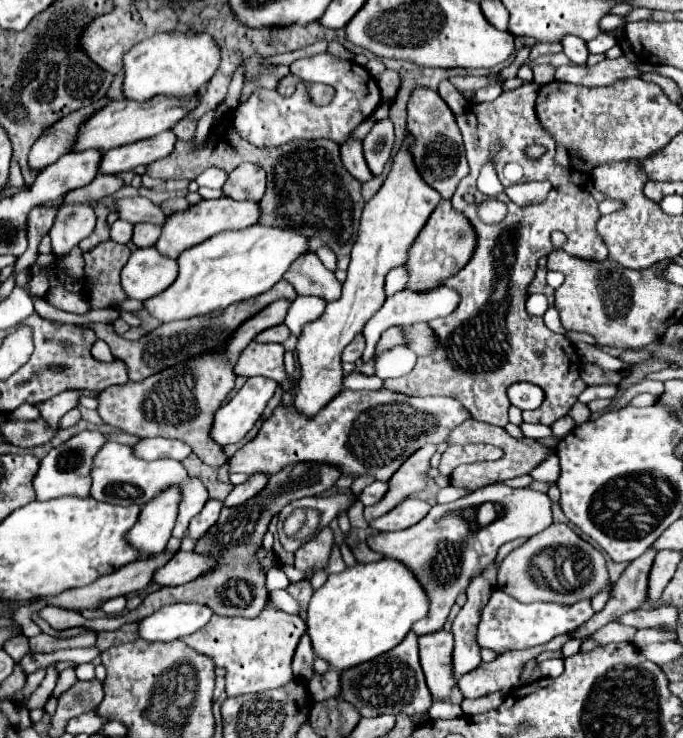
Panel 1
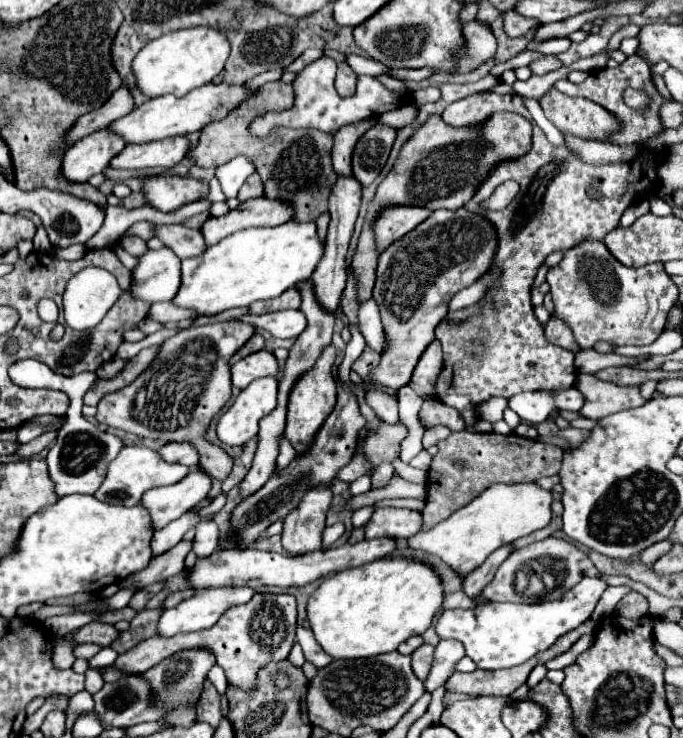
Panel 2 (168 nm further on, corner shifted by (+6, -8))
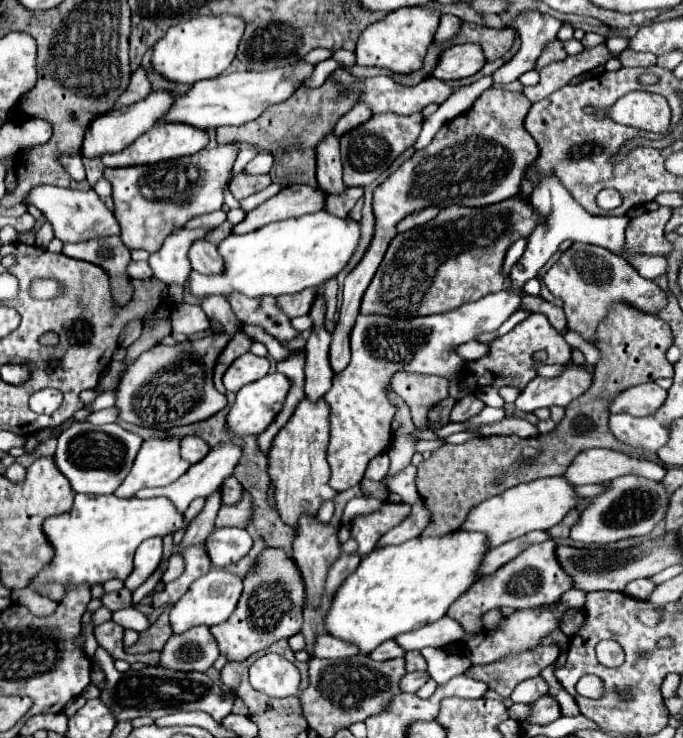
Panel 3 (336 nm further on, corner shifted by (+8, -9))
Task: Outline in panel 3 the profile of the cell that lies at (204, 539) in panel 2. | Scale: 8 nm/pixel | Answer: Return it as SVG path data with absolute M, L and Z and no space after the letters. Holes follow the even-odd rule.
M240 527L214 529L214 533L206 541L206 549L214 567L226 567L240 561L250 551L250 547L252 539L246 529Z

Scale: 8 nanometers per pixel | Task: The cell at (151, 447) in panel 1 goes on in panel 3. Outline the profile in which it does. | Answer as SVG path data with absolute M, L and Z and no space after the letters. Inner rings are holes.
M184 437L182 439L182 447L180 447L180 453L186 461L190 463L198 463L206 453L210 451L208 443L200 437Z

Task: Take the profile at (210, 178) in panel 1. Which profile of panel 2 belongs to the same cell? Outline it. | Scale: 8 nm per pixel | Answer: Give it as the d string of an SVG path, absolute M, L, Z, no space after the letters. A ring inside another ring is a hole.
M234 158L230 162L226 162L224 166L216 168L216 178L220 182L222 192L226 194L226 198L236 198L240 186L244 184L244 180L254 172L254 166L246 162L246 158Z

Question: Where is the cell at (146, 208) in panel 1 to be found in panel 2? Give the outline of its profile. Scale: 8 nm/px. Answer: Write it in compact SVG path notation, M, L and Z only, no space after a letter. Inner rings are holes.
M152 224L154 236L160 238L172 252L176 252L178 258L190 258L198 256L206 250L204 238L198 230L184 228L180 224Z

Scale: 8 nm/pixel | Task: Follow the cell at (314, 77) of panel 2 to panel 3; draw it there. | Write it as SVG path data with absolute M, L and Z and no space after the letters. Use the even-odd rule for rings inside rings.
M336 69L332 75L336 75L336 79L340 79L344 85L352 85L356 83L360 89L362 89L362 103L370 105L372 113L398 113L398 115L412 115L416 111L422 111L426 105L430 103L444 103L454 91L450 89L448 83L440 81L440 79L434 79L434 77L426 77L422 83L414 85L414 87L404 87L404 85L398 85L396 81L380 75L380 77L372 77L372 79L364 79L364 81L358 81L356 77L352 77L350 73L346 73L344 69Z

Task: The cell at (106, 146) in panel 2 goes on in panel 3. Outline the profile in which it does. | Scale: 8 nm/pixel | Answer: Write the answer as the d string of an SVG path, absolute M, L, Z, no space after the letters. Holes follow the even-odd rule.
M152 91L148 97L144 97L142 101L134 103L134 105L120 107L116 111L106 113L104 117L96 117L96 121L92 121L92 125L88 127L88 133L84 137L82 153L86 157L102 157L104 153L122 151L124 147L134 143L142 133L146 133L150 127L154 127L168 113L168 109L174 105L174 101L176 101L176 95L172 95L170 91Z

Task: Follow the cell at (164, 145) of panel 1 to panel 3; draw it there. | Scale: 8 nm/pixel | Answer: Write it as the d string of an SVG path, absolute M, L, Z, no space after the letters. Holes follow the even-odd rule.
M160 123L154 125L148 133L140 135L132 145L122 149L116 155L104 155L102 163L106 167L130 167L130 165L148 165L148 163L158 163L174 157L184 157L184 155L194 155L200 149L208 145L208 133L204 129L194 129L188 123Z

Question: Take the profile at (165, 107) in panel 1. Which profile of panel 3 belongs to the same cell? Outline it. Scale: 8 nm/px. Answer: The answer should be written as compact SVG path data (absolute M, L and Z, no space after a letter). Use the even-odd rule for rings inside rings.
M296 61L286 67L276 67L268 71L236 71L236 73L224 73L216 79L206 79L194 83L194 87L180 95L168 115L162 119L166 121L178 121L188 123L198 129L216 129L222 125L244 125L248 121L254 121L264 113L270 105L286 101L296 89L304 85L306 79L312 77L314 65L306 61Z

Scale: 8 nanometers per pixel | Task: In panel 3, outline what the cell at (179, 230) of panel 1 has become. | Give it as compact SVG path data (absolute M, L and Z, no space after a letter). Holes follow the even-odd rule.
M310 185L284 187L278 195L252 209L242 223L234 225L234 233L242 235L274 221L284 221L290 217L302 217L308 213L322 211L326 207L326 197L328 195L320 187L318 189L312 189Z

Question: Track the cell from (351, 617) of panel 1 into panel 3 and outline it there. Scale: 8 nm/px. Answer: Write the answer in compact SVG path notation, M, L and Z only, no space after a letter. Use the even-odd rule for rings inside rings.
M454 531L440 537L416 537L394 547L376 547L370 555L362 557L358 569L336 591L326 617L326 627L330 635L356 643L362 653L370 653L380 643L394 639L400 633L420 629L444 617L448 607L478 581L486 553L488 537L478 531Z

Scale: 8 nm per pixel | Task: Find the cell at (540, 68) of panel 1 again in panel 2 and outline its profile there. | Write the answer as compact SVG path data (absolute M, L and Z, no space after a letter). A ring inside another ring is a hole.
M544 56L544 58L540 58L540 60L530 62L530 72L532 72L534 76L542 76L542 74L548 74L548 72L560 68L560 66L562 66L562 64L558 62L556 56Z

